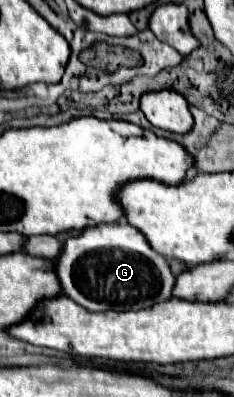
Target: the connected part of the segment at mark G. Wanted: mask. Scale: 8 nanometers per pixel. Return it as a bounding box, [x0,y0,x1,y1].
[55,221,175,311]

